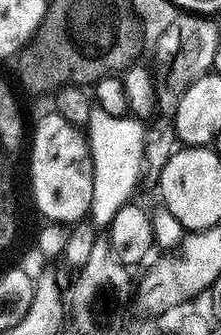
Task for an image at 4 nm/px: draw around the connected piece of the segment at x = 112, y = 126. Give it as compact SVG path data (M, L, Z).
M94 107L85 127L85 137L90 143L92 155L92 203L88 220L95 230L105 230L112 223L120 207L135 200L134 192L142 181L146 162L147 126L133 115L117 117L108 111Z

